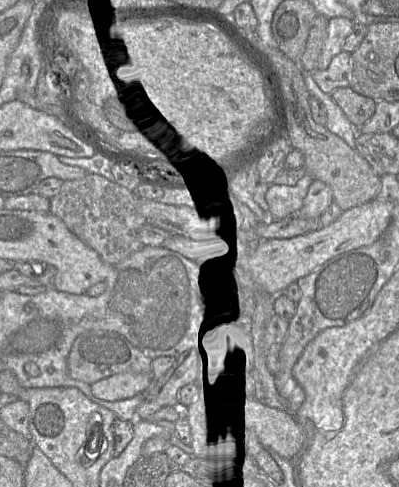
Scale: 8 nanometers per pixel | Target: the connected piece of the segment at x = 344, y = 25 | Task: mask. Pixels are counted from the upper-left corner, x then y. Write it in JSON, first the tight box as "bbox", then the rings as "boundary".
{"bbox":[317,17,353,70],"boundary":[[[335,17],[328,20],[327,36],[319,56],[317,70],[326,70],[331,60],[342,51],[342,46],[351,33],[353,22],[345,17]]]}

